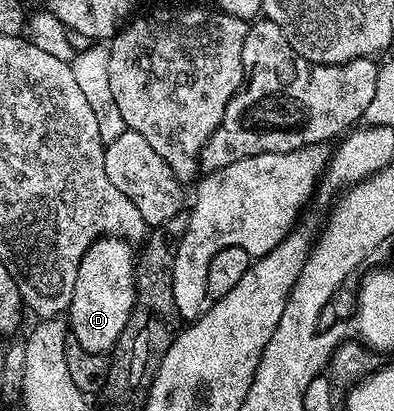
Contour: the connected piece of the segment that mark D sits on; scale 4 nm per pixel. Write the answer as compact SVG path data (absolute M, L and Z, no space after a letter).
M101 237L82 255L74 295L66 314L70 336L86 351L107 354L122 335L136 302L136 259L133 246L120 237Z

